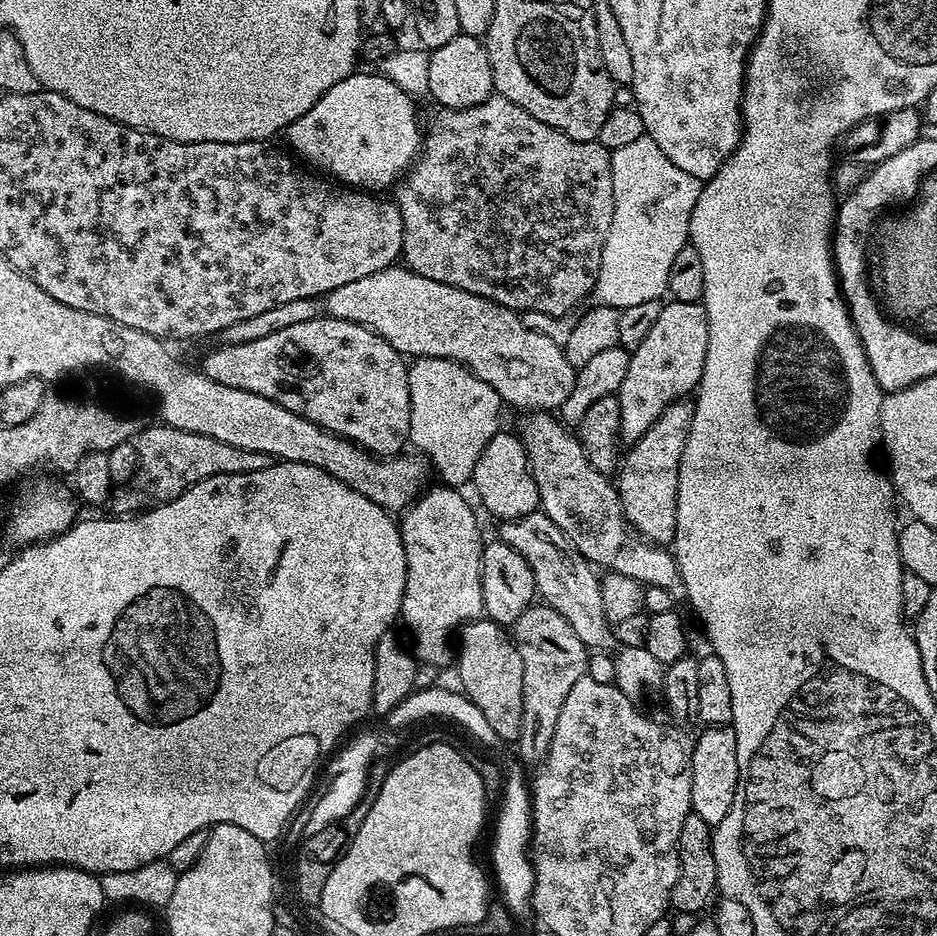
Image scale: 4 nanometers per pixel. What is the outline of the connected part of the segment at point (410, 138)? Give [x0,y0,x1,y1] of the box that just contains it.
[286,71,422,190]

